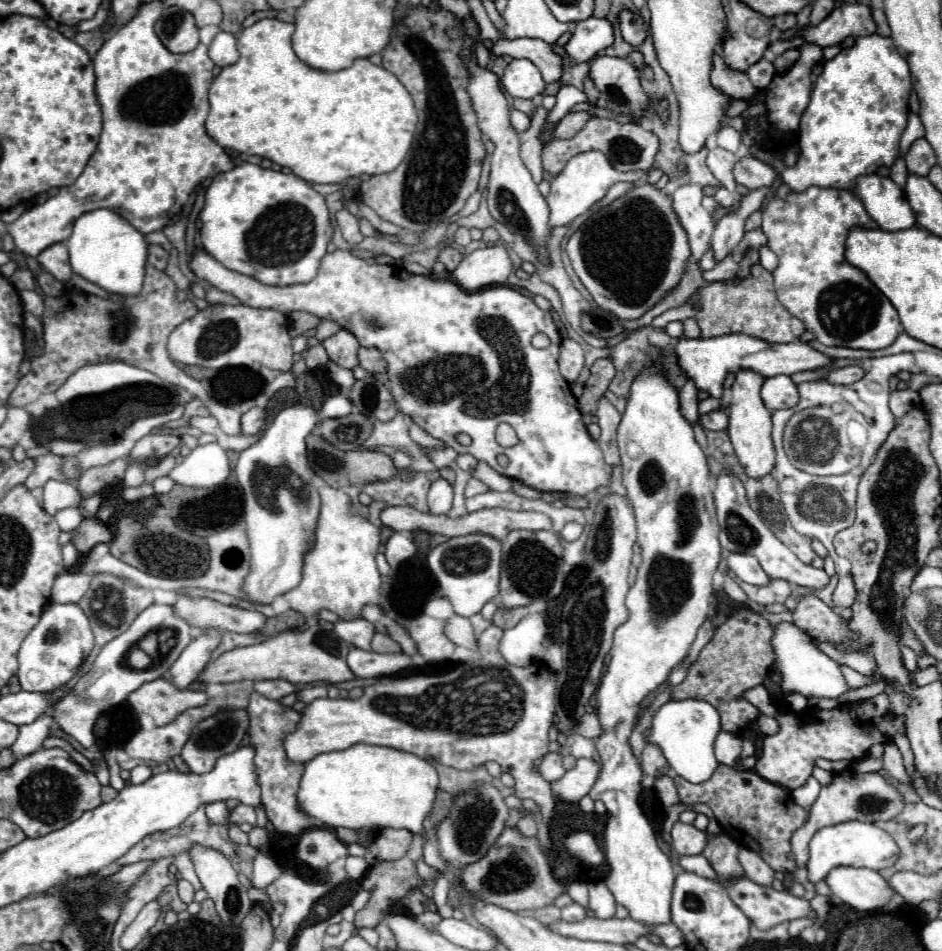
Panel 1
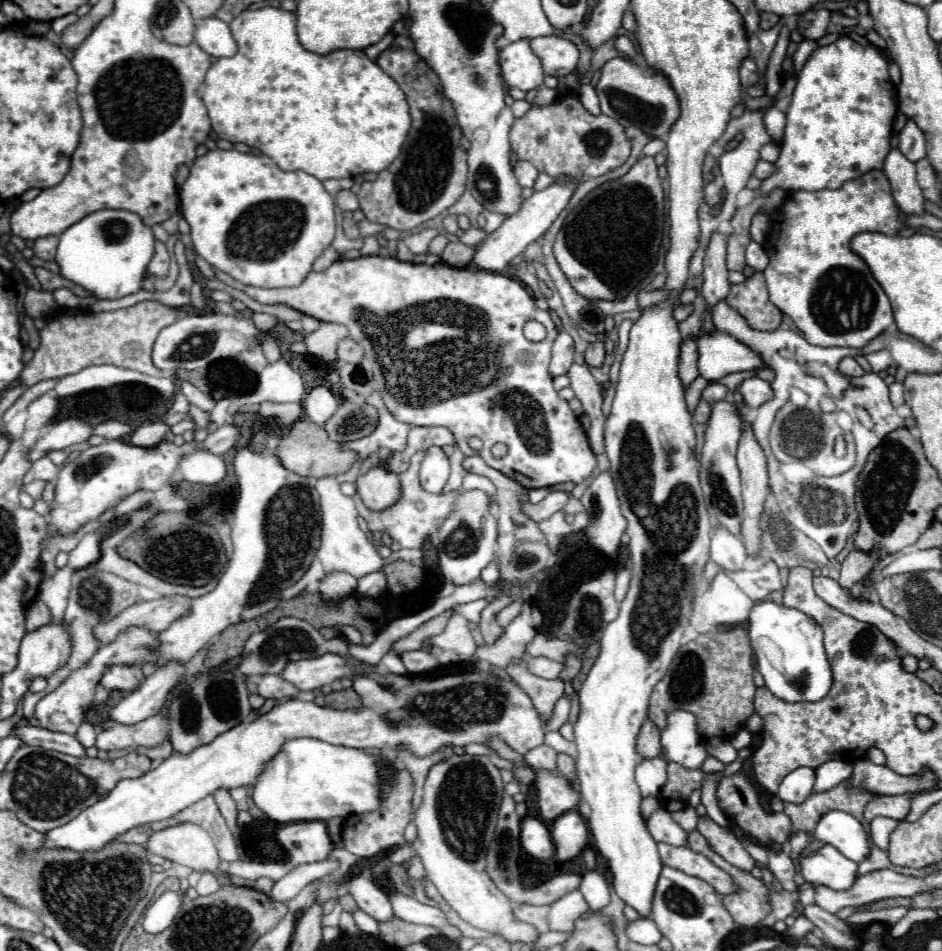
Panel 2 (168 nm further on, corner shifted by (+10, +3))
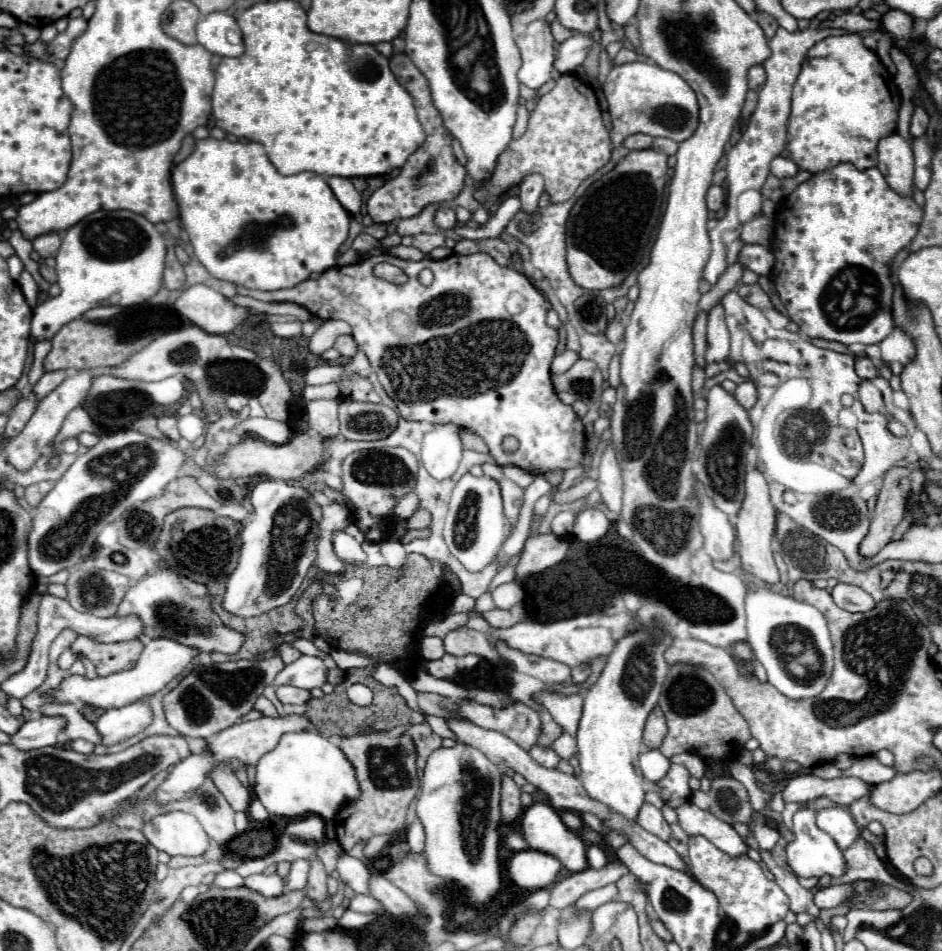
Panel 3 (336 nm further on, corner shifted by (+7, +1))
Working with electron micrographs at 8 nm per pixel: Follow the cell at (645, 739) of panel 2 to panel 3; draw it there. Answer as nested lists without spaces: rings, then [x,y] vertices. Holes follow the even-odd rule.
[[[654,707],[646,721],[646,727],[644,727],[646,749],[658,749],[660,743],[664,741],[664,735],[666,735],[666,719],[664,719],[660,707]]]

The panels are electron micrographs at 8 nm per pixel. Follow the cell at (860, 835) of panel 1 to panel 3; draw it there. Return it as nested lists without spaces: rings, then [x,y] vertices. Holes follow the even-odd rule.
[[[842,807],[820,809],[816,815],[816,825],[822,831],[826,831],[840,849],[852,847],[860,835],[854,817],[850,815],[850,811],[842,809]]]

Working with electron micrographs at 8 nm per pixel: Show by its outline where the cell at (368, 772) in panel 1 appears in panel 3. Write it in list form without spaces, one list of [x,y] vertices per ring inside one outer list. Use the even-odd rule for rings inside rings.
[[[300,731],[282,735],[280,743],[256,765],[256,791],[254,795],[262,801],[268,813],[280,817],[306,817],[320,815],[330,821],[336,811],[360,797],[360,785],[356,783],[356,771],[348,763],[340,747],[322,737],[316,731]]]

